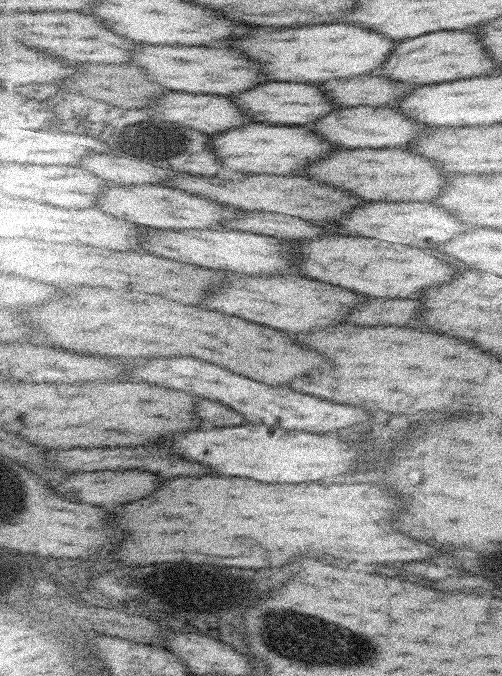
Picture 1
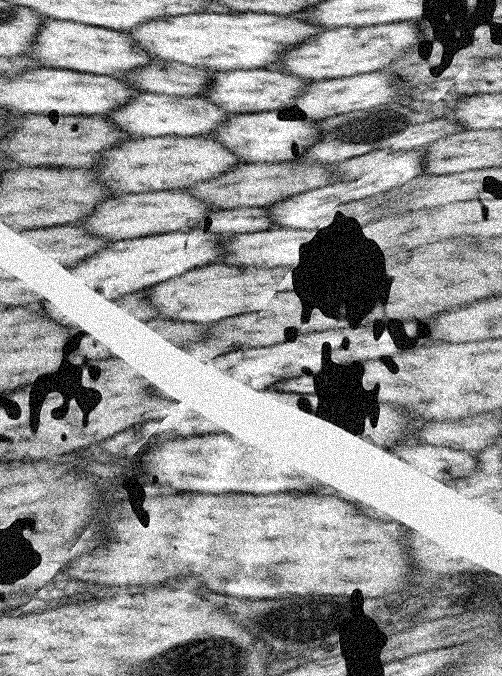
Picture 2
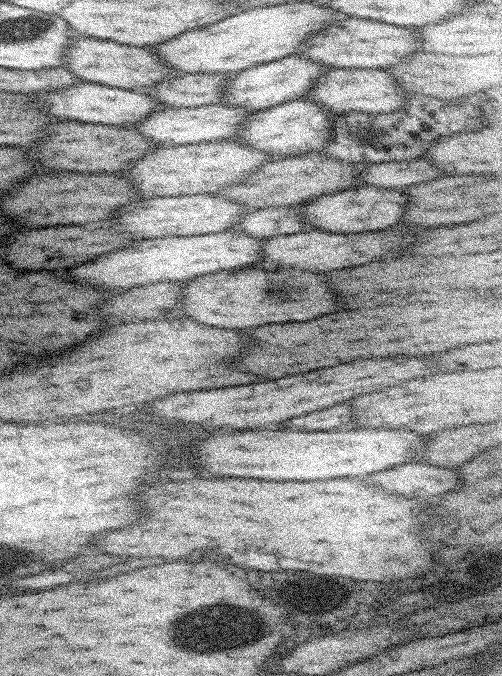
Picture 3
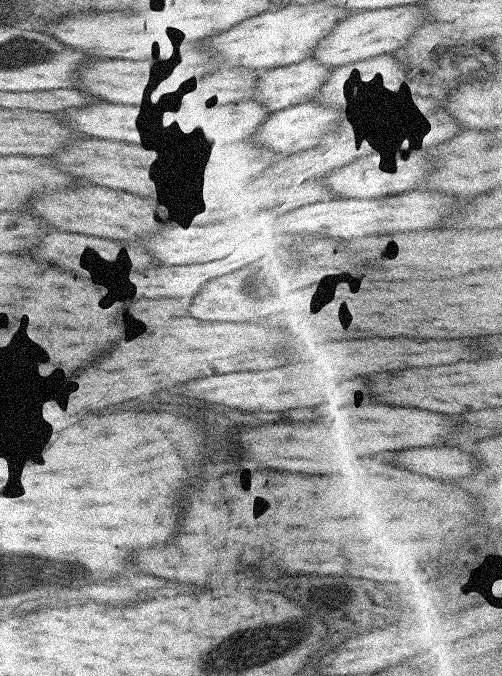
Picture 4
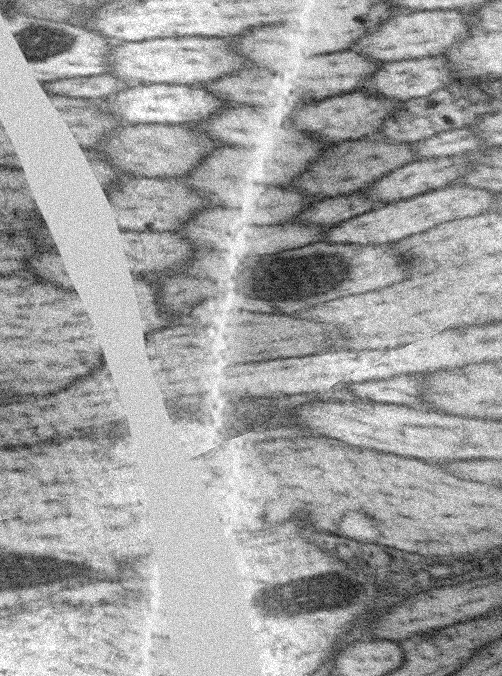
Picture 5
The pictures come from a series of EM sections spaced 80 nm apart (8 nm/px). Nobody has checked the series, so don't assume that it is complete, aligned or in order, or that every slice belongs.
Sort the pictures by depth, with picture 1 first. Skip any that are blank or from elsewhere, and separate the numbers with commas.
1, 2, 3, 4, 5

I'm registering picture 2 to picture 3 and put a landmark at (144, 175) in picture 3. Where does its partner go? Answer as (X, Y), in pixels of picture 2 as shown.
(144, 168)

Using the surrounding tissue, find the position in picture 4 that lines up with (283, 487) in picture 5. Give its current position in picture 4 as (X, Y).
(259, 528)

